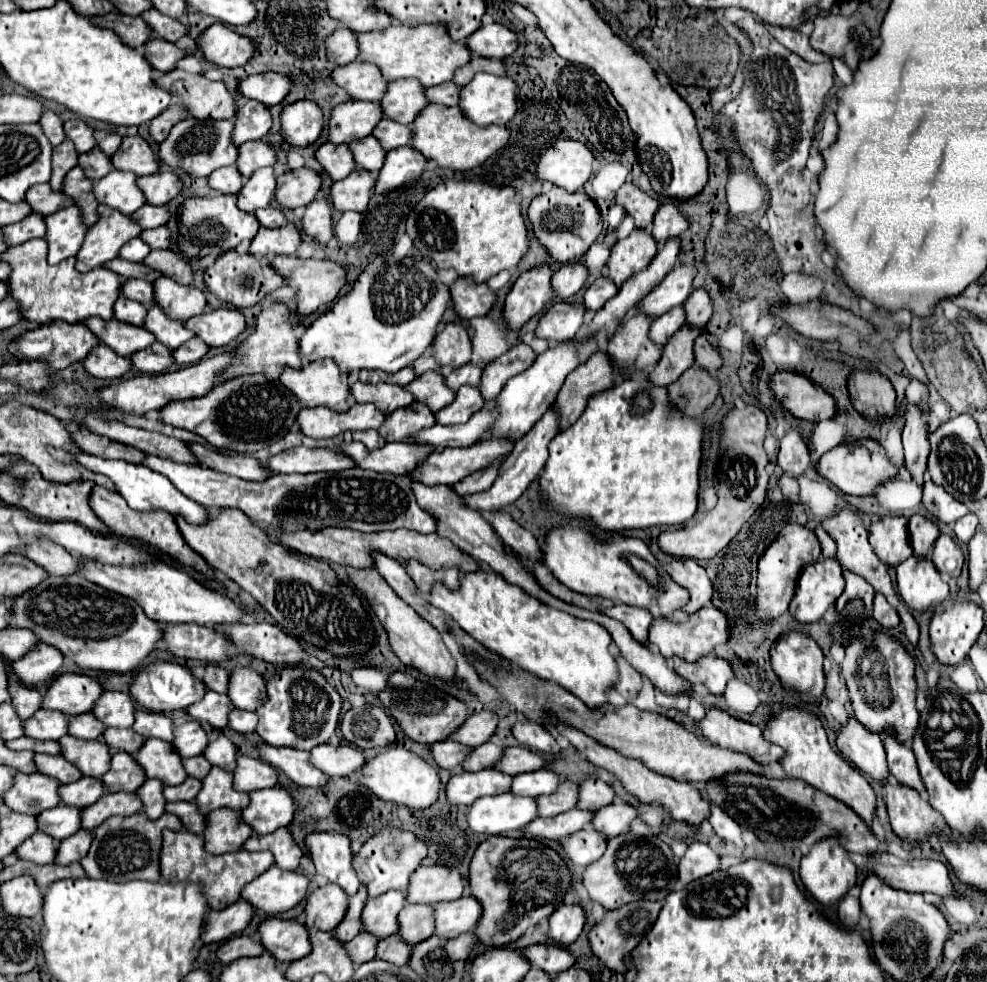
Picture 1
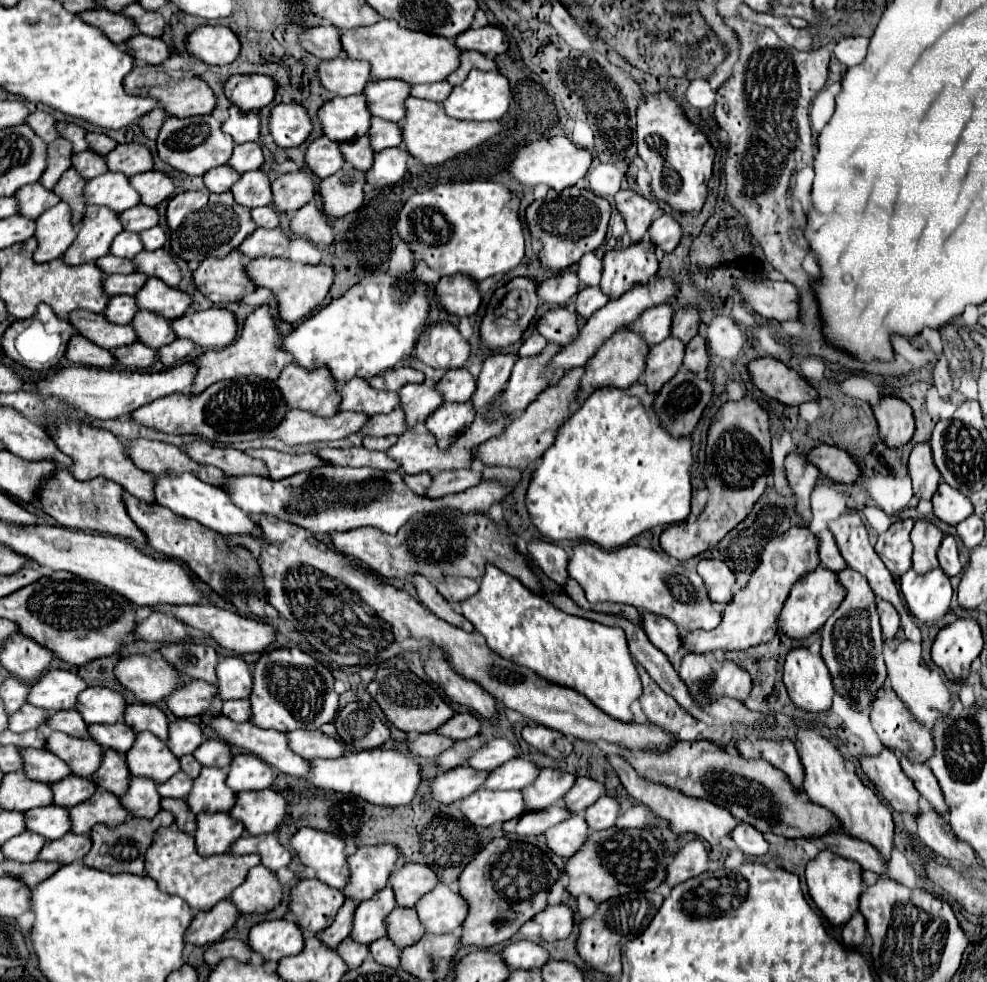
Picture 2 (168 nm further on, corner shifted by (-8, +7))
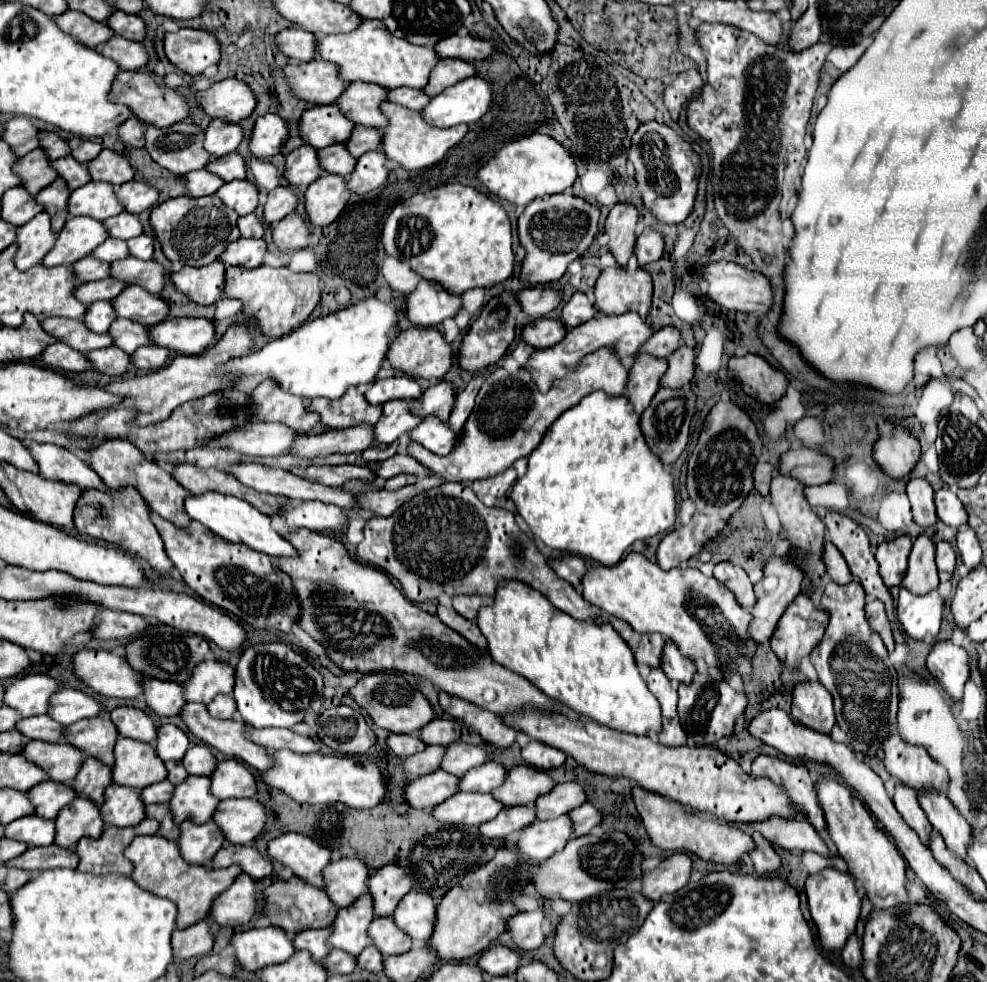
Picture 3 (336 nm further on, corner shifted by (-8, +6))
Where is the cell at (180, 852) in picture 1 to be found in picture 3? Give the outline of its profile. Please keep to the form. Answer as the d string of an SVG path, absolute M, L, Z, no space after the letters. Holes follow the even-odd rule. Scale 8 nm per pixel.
M154 834L154 836L136 836L132 840L132 844L124 850L124 856L134 864L134 870L130 874L130 878L144 888L146 892L160 896L160 898L168 898L176 904L178 908L178 916L176 916L176 928L188 928L196 922L200 922L206 914L208 908L212 904L212 900L224 892L234 878L242 872L238 866L228 866L228 868L220 868L220 870L212 870L206 866L192 866L186 864L180 856L178 844L164 840L162 836Z

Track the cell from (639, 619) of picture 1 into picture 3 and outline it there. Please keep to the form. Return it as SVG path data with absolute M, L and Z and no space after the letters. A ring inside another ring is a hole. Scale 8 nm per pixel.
M666 642L664 646L664 660L662 660L662 670L664 674L674 682L674 684L690 684L694 674L696 674L696 666L692 660L688 660L686 656L680 654L678 646L674 642Z

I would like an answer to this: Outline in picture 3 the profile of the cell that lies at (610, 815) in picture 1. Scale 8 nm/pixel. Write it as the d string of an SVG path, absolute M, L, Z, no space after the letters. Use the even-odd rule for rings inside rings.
M586 802L586 804L580 806L580 808L574 808L574 810L568 812L566 816L572 820L572 832L574 832L574 836L584 836L584 834L588 834L588 832L590 832L594 826L598 826L600 820L602 820L600 812L598 812L590 802Z

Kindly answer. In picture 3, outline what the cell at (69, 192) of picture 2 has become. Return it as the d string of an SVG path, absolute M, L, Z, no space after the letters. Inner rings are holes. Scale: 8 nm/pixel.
M56 178L50 186L46 186L34 196L36 202L44 206L44 212L52 216L52 232L60 232L68 218L68 210L66 210L68 196L70 196L70 190L62 178Z

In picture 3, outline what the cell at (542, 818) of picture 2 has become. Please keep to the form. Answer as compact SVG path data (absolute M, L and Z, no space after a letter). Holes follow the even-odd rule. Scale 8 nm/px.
M510 806L504 808L496 818L488 820L488 824L480 824L480 834L486 838L506 838L520 832L524 826L536 820L532 806Z

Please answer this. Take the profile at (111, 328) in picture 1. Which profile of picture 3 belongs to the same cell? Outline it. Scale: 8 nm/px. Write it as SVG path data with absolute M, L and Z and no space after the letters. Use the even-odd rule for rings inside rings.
M44 318L42 328L54 336L56 340L70 344L70 348L76 348L78 352L90 352L98 348L106 348L112 344L110 334L96 334L88 330L80 320L70 320L70 318Z

